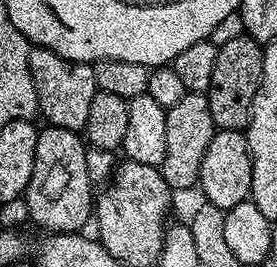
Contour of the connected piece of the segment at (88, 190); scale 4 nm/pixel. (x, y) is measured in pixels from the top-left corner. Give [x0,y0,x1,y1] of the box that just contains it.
[23,125,94,234]

